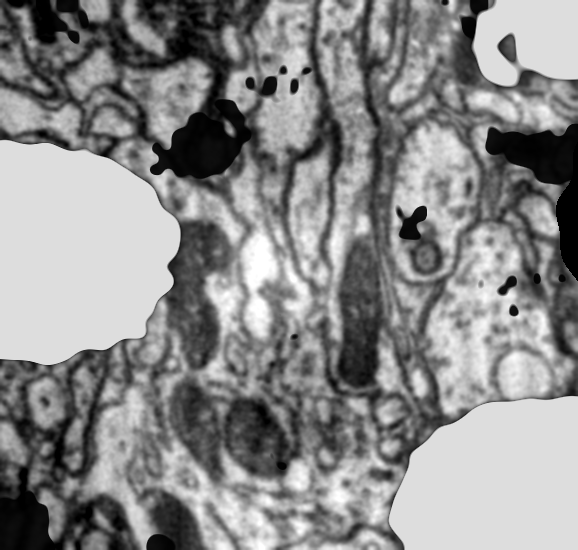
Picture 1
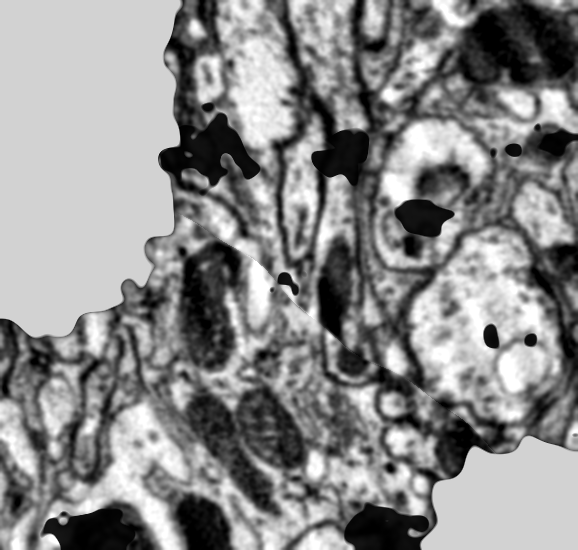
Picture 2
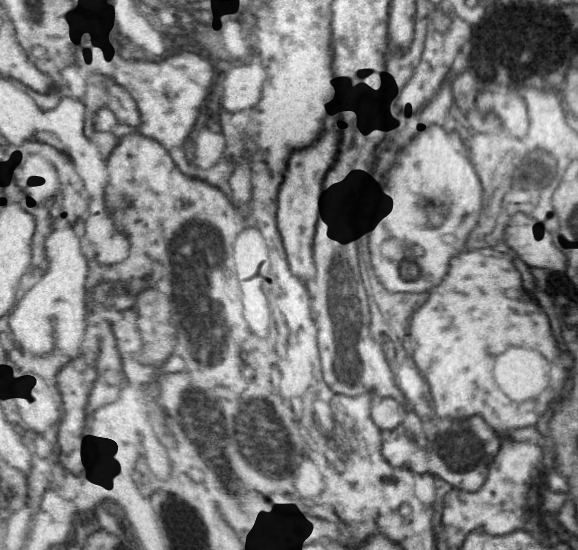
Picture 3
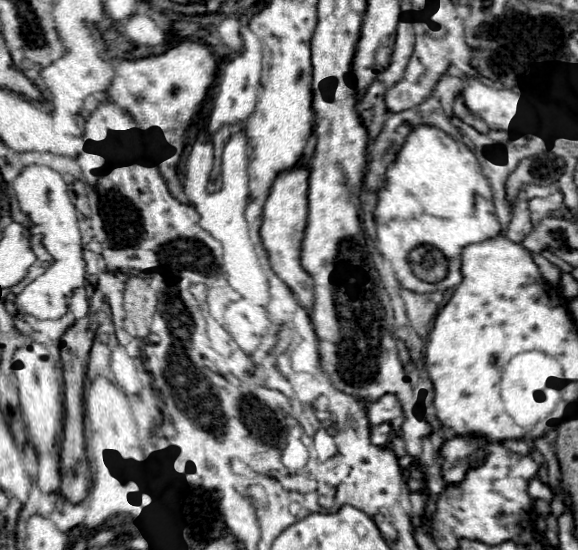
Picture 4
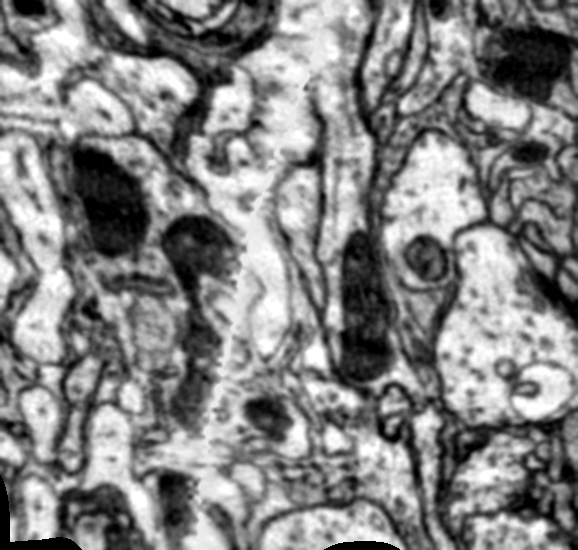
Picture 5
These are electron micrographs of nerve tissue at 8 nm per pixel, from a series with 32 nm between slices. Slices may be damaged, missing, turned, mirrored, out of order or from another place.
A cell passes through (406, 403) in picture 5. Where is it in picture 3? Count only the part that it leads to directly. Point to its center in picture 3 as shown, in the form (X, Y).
(388, 413)

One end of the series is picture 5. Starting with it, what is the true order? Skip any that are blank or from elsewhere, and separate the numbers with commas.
5, 4, 1, 3, 2

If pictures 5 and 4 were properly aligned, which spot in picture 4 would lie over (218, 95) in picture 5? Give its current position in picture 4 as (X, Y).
(230, 70)

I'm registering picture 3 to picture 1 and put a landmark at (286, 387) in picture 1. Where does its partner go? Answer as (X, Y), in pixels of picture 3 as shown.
(287, 389)

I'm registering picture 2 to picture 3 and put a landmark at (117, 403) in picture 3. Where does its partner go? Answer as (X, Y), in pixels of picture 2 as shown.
(132, 405)

